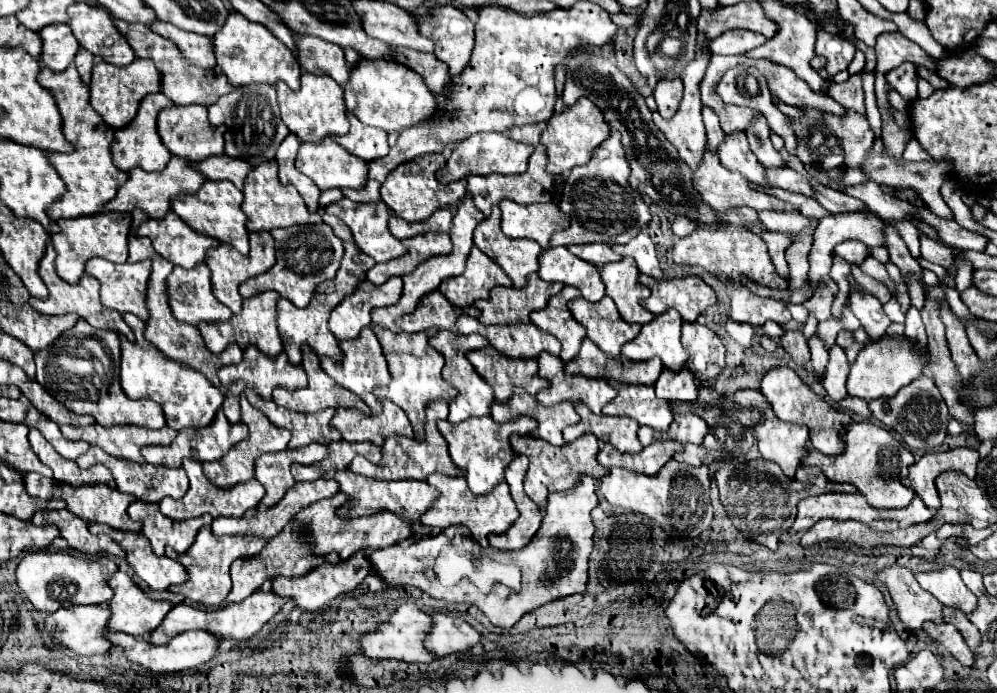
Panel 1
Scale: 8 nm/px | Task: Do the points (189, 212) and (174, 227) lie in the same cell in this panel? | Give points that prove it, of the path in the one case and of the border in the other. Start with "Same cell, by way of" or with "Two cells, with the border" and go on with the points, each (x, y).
Two cells, with the border (171, 209), (173, 213), (176, 213), (197, 233), (207, 234), (209, 237), (216, 238), (221, 243)

